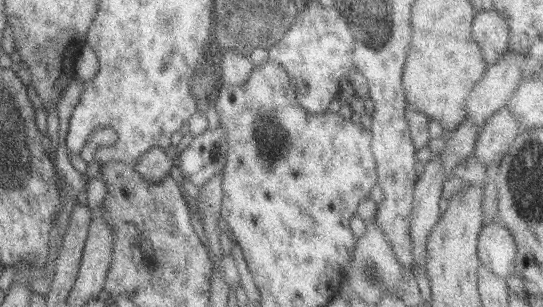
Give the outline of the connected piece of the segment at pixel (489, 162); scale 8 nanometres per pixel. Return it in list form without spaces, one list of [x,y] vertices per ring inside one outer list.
[[[502,107],[494,114],[490,114],[482,128],[477,130],[472,156],[482,166],[493,170],[502,156],[510,149],[510,144],[518,134],[518,122],[509,113],[507,107]]]

